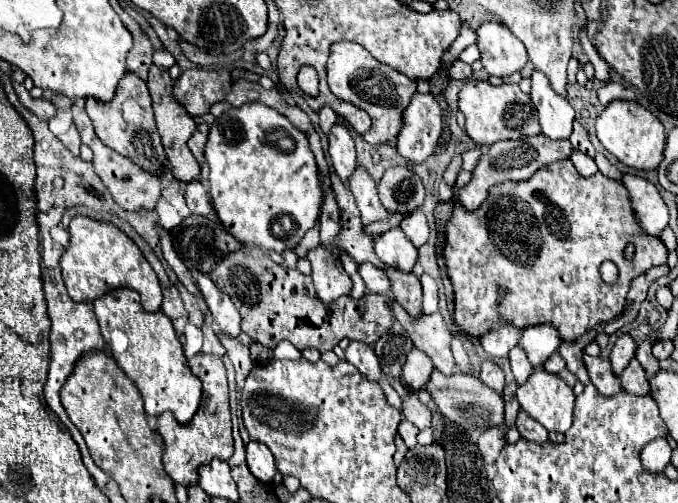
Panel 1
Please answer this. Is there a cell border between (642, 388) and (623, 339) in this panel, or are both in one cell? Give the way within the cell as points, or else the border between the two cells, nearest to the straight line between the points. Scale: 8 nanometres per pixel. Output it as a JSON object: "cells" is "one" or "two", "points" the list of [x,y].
{"cells":"two","points":[[619,375],[622,374],[622,372],[626,369],[626,366],[628,366],[628,364],[636,357]]}

